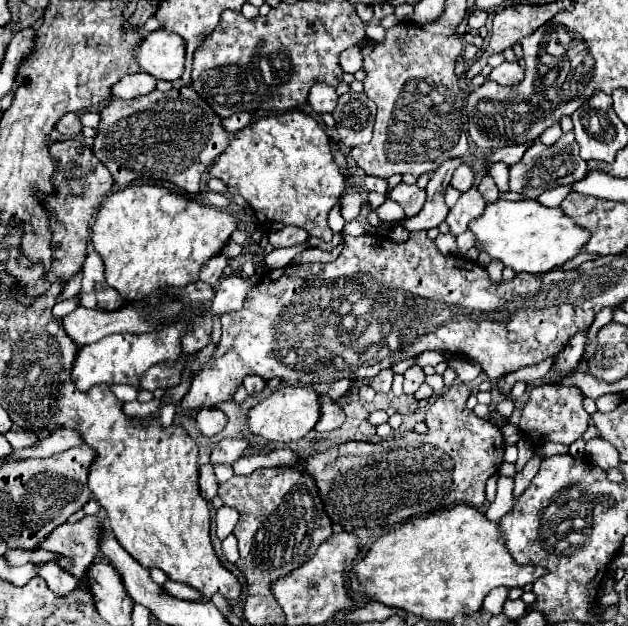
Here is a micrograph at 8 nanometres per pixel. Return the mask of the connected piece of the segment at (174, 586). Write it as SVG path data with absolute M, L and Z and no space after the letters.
M166 580L164 582L164 592L174 596L174 598L182 598L182 600L196 600L198 594L194 594L194 590L190 590L190 586L182 584L182 582L174 582L174 580Z

